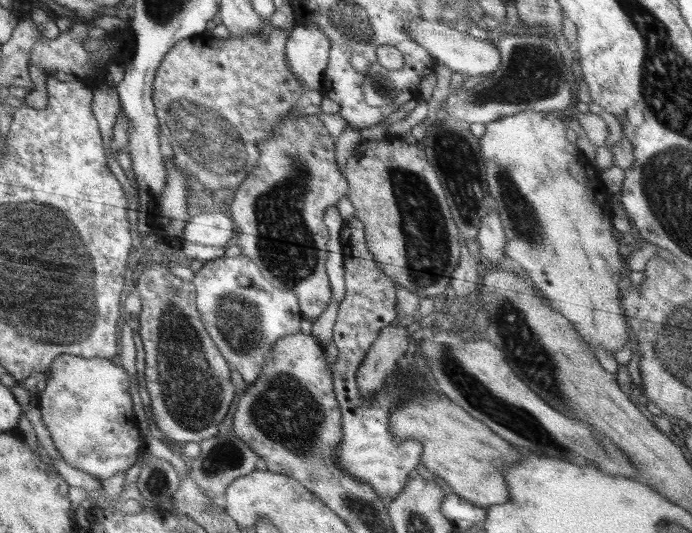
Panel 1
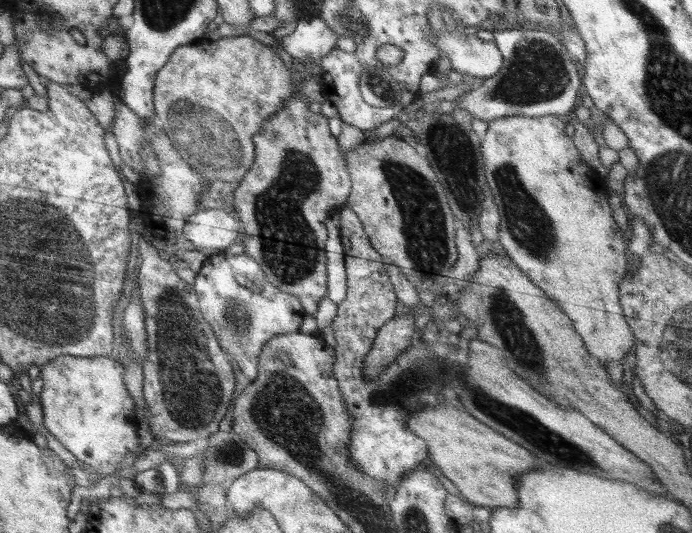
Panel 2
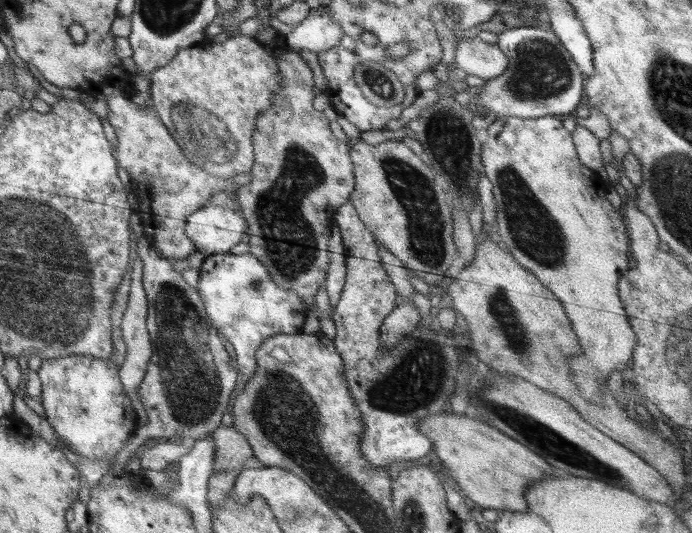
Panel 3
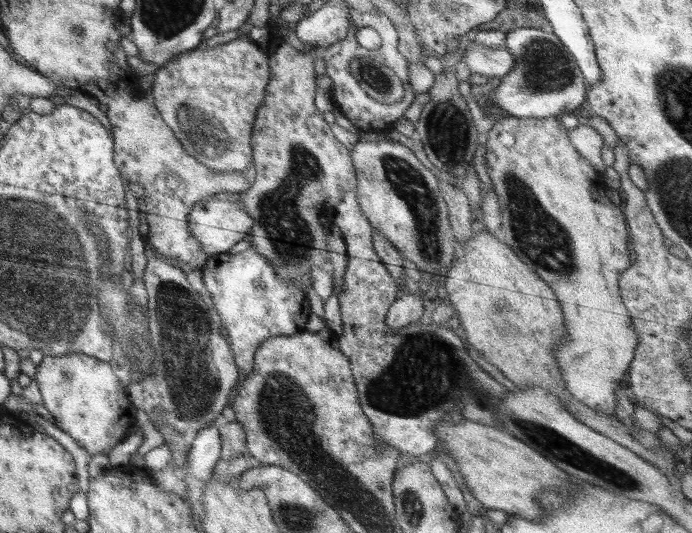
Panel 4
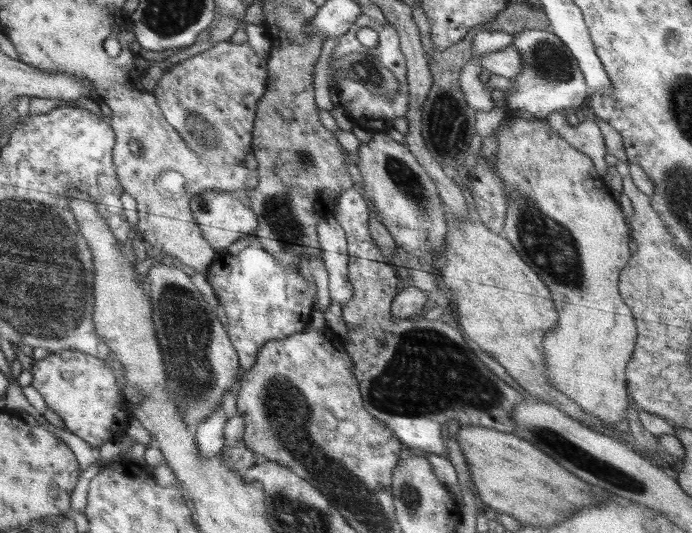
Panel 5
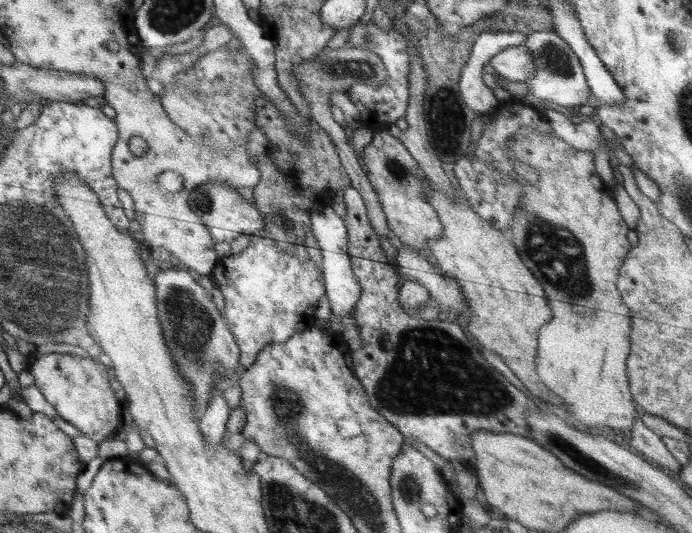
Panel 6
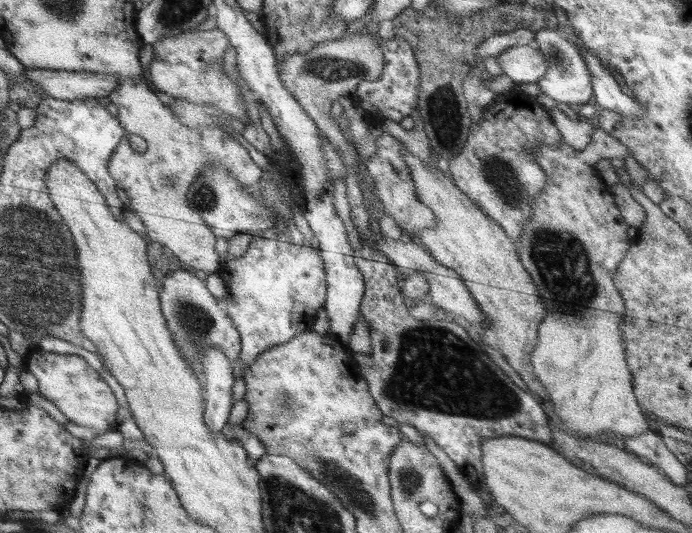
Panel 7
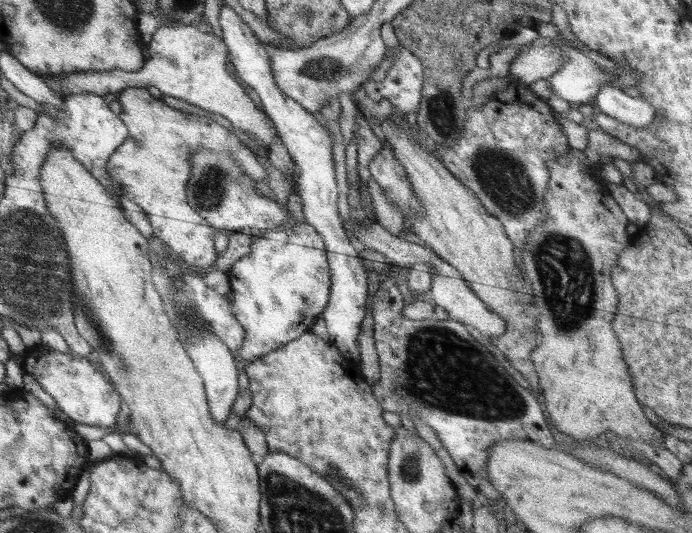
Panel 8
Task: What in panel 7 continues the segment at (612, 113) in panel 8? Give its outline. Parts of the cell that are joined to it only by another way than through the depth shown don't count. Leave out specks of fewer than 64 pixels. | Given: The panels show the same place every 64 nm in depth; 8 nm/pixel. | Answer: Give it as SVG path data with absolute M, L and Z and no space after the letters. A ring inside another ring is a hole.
M580 38L579 41L581 45L574 45L585 60L588 72L591 74L591 85L596 102L598 102L603 109L613 110L615 113L620 113L631 119L641 119L645 115L645 108L643 108L643 106L641 106L639 102L636 102L632 97L622 92L614 77L608 72L608 69L602 65L601 60L594 52L587 50L586 46L583 47L584 44L581 42Z

